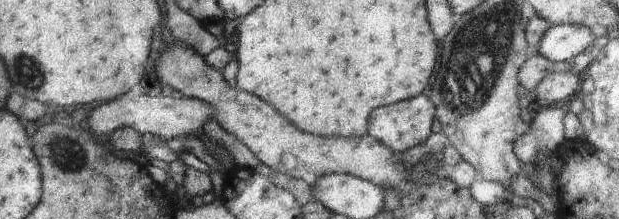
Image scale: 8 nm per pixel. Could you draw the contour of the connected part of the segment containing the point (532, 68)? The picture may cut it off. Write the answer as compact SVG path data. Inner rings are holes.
M533 55L531 59L526 60L521 68L519 73L517 73L517 81L521 88L523 88L527 94L532 95L537 83L545 77L545 75L550 75L551 73L557 71L569 71L573 73L573 65L571 61L556 63L550 61L543 57L543 55Z

